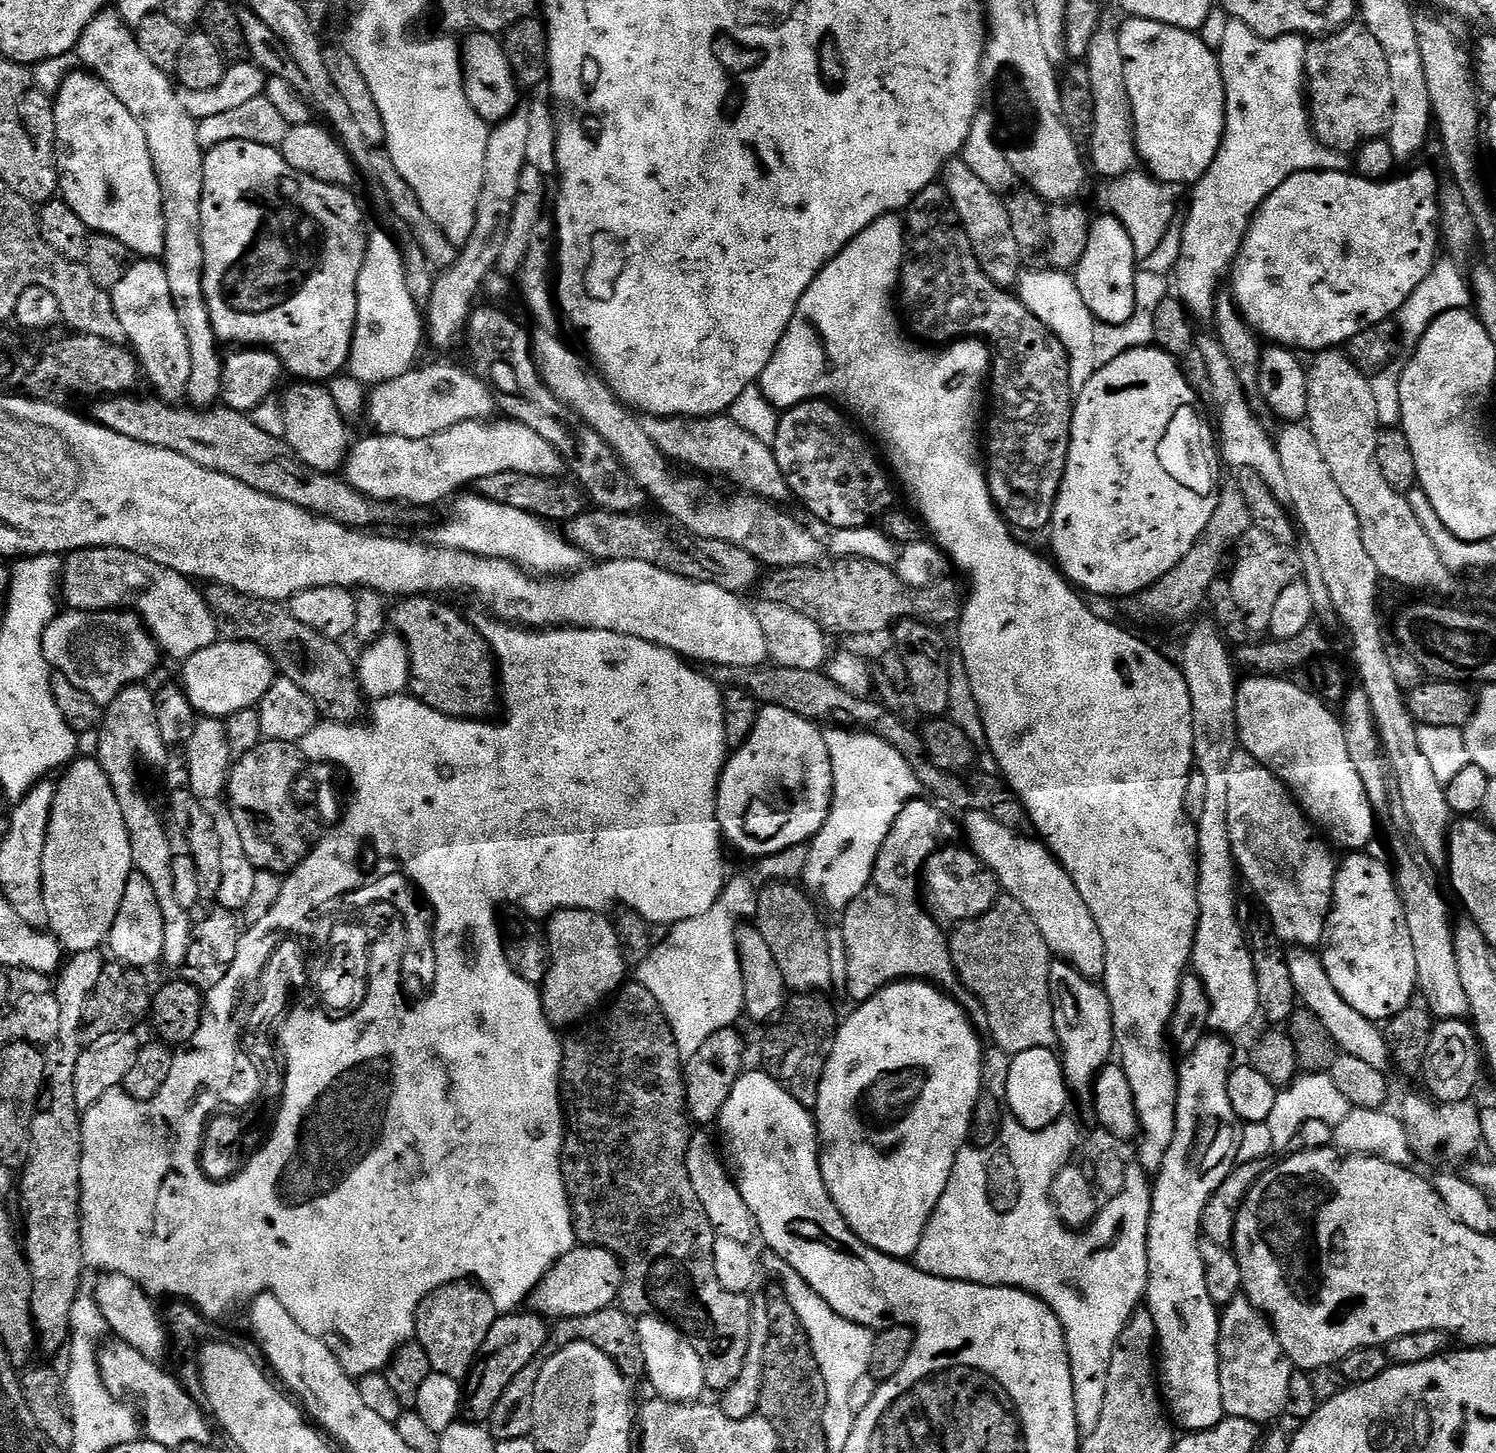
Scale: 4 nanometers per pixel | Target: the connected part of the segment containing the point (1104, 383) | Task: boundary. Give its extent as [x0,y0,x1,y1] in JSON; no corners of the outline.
[1050,346,1218,598]

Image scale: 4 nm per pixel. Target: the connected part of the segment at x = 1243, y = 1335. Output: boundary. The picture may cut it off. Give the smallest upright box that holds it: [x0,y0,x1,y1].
[1218,1298,1294,1426]

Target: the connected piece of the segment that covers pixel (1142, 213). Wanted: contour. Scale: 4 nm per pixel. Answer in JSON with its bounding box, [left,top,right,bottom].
[1108,170,1177,262]

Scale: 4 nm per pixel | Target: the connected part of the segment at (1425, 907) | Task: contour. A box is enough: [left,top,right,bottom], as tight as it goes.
[1394,856,1470,1018]

